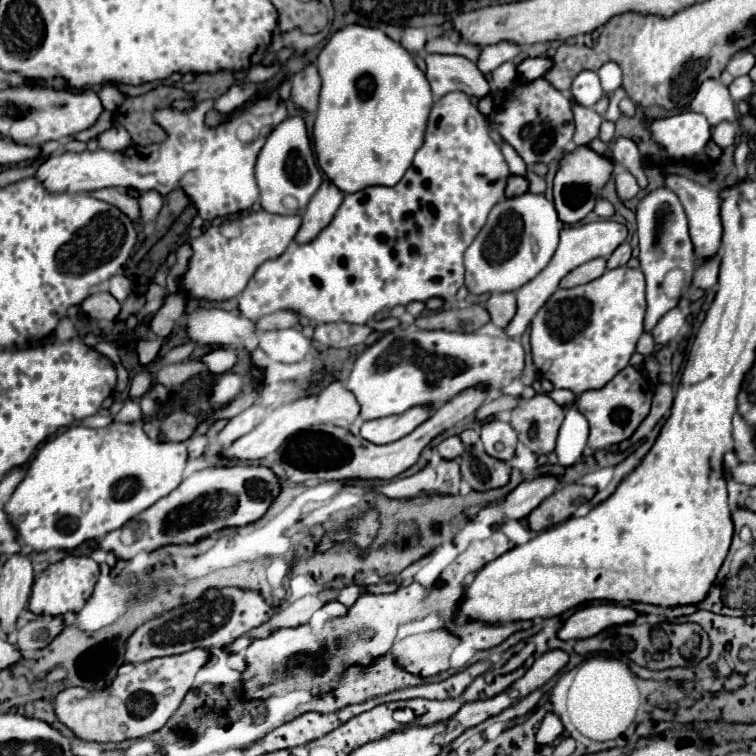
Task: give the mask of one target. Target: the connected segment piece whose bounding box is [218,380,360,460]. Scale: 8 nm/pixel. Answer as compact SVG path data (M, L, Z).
M332 380L326 388L322 388L318 394L310 394L310 396L302 396L290 404L284 404L280 408L276 408L262 424L258 424L252 432L244 434L242 438L234 440L230 446L222 448L218 452L218 456L224 458L234 458L234 460L262 460L266 458L270 452L274 452L292 432L296 430L306 430L308 426L316 424L316 422L338 422L338 420L346 420L348 424L354 422L360 416L360 404L356 402L356 396L344 386L344 382L340 380Z

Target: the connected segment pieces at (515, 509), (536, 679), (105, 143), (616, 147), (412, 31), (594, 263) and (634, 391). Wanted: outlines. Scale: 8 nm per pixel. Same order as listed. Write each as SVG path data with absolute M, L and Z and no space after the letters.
M538 474L532 480L520 482L510 494L506 494L504 500L492 502L484 506L480 512L470 516L470 522L484 522L494 524L500 516L520 520L526 518L544 498L548 498L554 488L558 486L558 478L552 474Z
M550 650L540 658L536 658L534 664L526 670L526 674L520 680L516 680L512 686L514 690L518 690L520 698L524 698L542 684L546 684L554 674L558 674L566 666L566 662L568 662L568 654L564 650Z
M112 126L110 130L106 130L98 136L98 144L104 150L118 152L118 150L124 150L130 146L130 134L124 130L124 126Z
M618 138L614 144L612 144L612 156L614 156L614 162L624 166L640 184L640 188L646 188L648 180L646 180L646 174L640 166L640 152L638 152L638 146L634 140L630 138Z
M408 26L408 28L404 30L404 36L402 36L400 44L402 44L408 52L418 52L418 54L420 54L420 52L424 50L424 44L426 44L426 30Z
M594 258L578 268L574 268L570 274L566 274L560 280L560 288L572 288L572 286L580 286L584 282L596 280L600 274L604 274L606 270L606 258Z
M628 366L620 374L616 374L616 378L608 382L608 386L600 390L586 390L584 394L580 394L580 398L576 400L576 408L586 416L590 424L588 446L592 450L602 450L630 438L638 424L648 416L652 394L654 386L634 366Z

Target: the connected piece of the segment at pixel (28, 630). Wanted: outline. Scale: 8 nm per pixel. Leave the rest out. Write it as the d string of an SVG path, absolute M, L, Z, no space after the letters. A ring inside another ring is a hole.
M36 616L18 632L18 648L34 650L48 646L64 628L64 620L60 616Z

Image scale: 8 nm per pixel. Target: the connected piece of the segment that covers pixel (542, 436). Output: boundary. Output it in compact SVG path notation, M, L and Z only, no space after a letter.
M536 394L530 400L522 400L514 410L510 424L518 434L518 440L536 454L550 454L556 444L558 428L564 420L564 408L550 396Z

